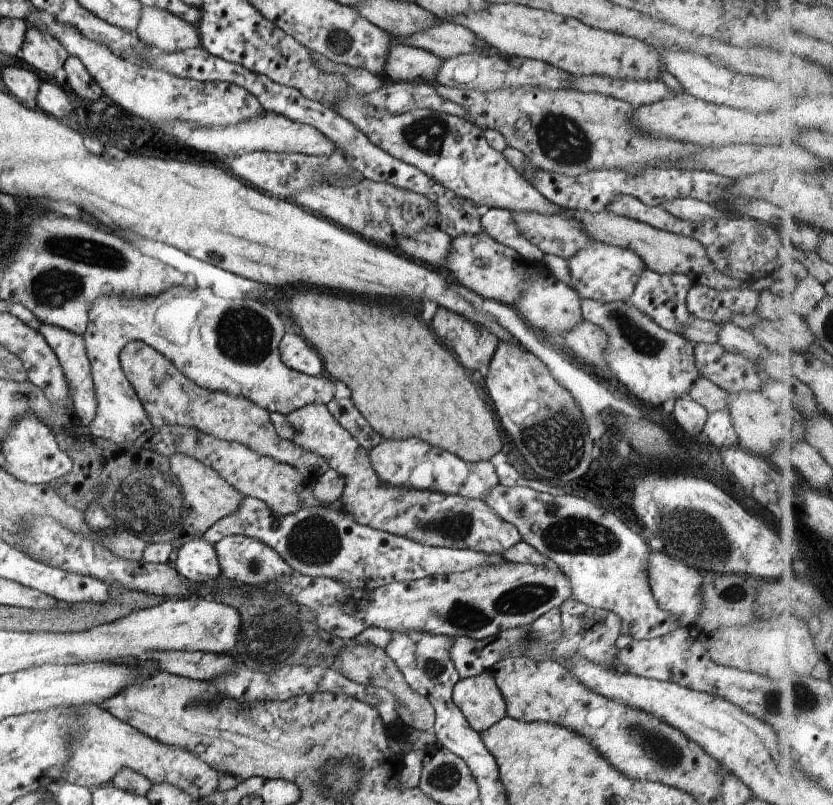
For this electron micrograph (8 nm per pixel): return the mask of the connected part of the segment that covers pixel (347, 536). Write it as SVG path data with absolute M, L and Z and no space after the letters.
M243 497L240 506L232 514L228 514L225 518L218 520L212 527L209 527L202 538L213 546L218 540L231 535L243 535L260 540L266 546L276 550L280 558L296 573L311 578L325 577L338 580L338 582L346 584L349 590L356 590L357 592L375 590L380 586L394 582L407 582L435 575L444 576L451 573L462 573L474 568L480 568L480 566L494 566L494 564L506 566L506 560L500 554L448 547L424 547L422 544L408 538L360 525L355 522L353 517L338 510L336 506L305 507L295 514L278 516L278 514L272 514L272 510L264 502L253 497Z

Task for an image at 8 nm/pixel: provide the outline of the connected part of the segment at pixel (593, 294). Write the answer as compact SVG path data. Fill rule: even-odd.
M592 242L588 247L580 249L573 257L566 259L569 272L564 280L578 292L580 298L594 299L602 302L629 301L634 288L644 274L646 266L642 258L632 250Z

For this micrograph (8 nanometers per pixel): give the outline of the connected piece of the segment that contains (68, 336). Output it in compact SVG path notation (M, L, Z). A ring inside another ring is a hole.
M43 323L38 331L44 336L46 343L56 354L58 364L60 364L60 368L64 372L64 378L68 382L68 390L70 390L71 400L75 407L76 422L89 427L96 418L98 402L96 401L96 390L92 379L90 362L86 354L86 346L84 346L84 338L82 338L82 335L66 332L66 330L58 328L58 326Z

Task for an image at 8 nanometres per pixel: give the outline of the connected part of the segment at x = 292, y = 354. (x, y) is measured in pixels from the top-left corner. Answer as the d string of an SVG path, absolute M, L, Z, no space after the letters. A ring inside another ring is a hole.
M296 332L286 333L279 344L282 363L288 368L311 376L318 376L324 370L320 355Z

